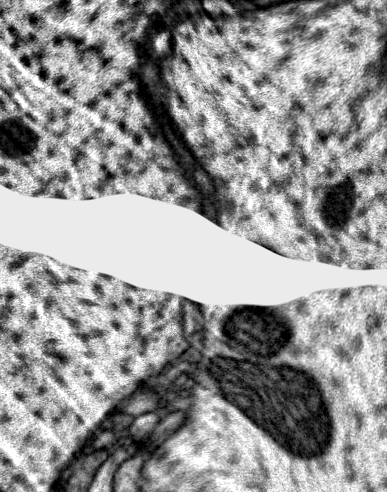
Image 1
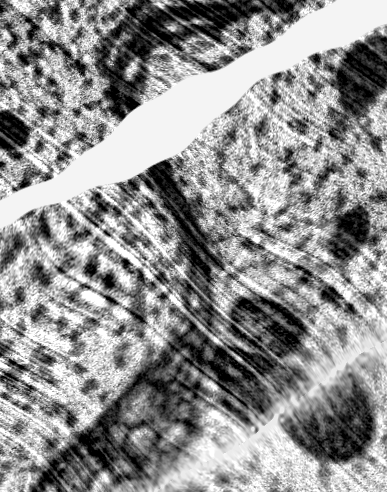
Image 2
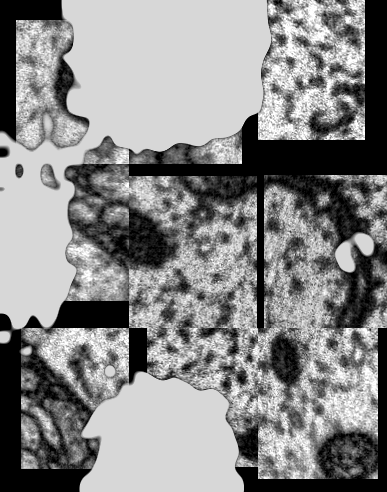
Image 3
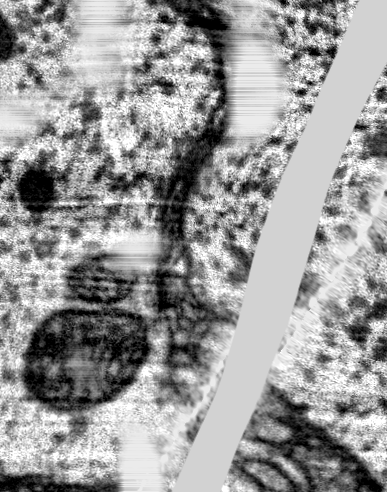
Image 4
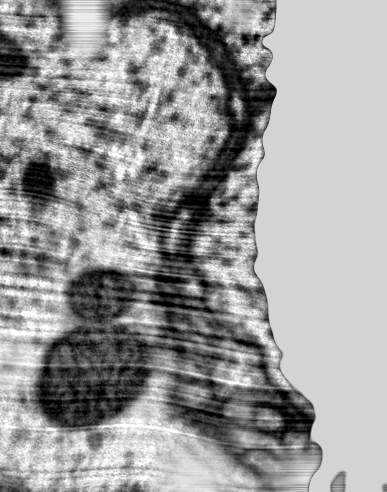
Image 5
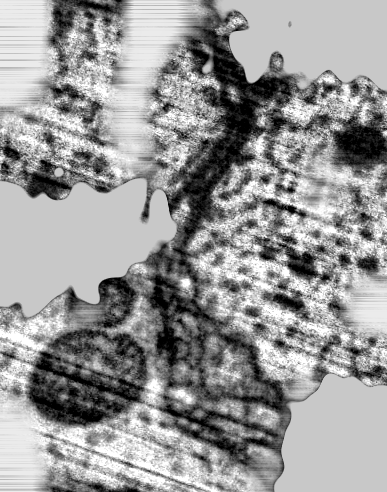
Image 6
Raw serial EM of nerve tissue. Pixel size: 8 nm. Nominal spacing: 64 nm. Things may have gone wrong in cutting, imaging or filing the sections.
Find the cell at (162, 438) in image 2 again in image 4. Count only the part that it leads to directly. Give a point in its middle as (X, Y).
(187, 380)

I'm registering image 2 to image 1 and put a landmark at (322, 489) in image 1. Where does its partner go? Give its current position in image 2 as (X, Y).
(360, 485)

